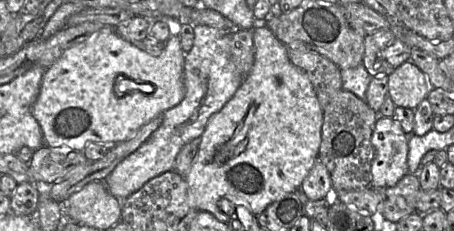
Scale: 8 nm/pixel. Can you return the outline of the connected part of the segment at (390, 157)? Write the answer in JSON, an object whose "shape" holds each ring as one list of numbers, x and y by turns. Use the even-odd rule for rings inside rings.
{"shape":[[378,117,371,136,374,158,371,185,374,189,395,186,408,171,408,135,392,117]]}

